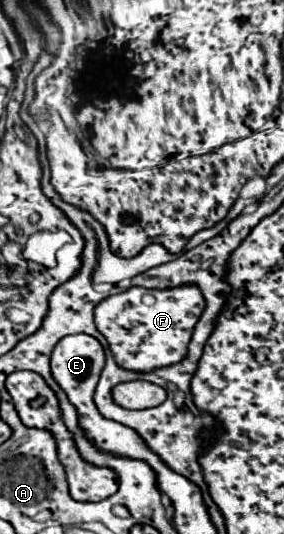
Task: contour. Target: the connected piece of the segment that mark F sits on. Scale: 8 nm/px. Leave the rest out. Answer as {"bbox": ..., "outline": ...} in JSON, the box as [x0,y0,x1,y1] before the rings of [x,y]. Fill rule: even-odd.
{"bbox":[95,285,203,373],"outline":[[[179,285],[169,289],[131,287],[119,295],[103,299],[95,307],[95,323],[105,335],[117,365],[139,373],[151,373],[151,369],[175,365],[187,357],[187,345],[203,309],[203,293],[199,293],[195,285]]]}

